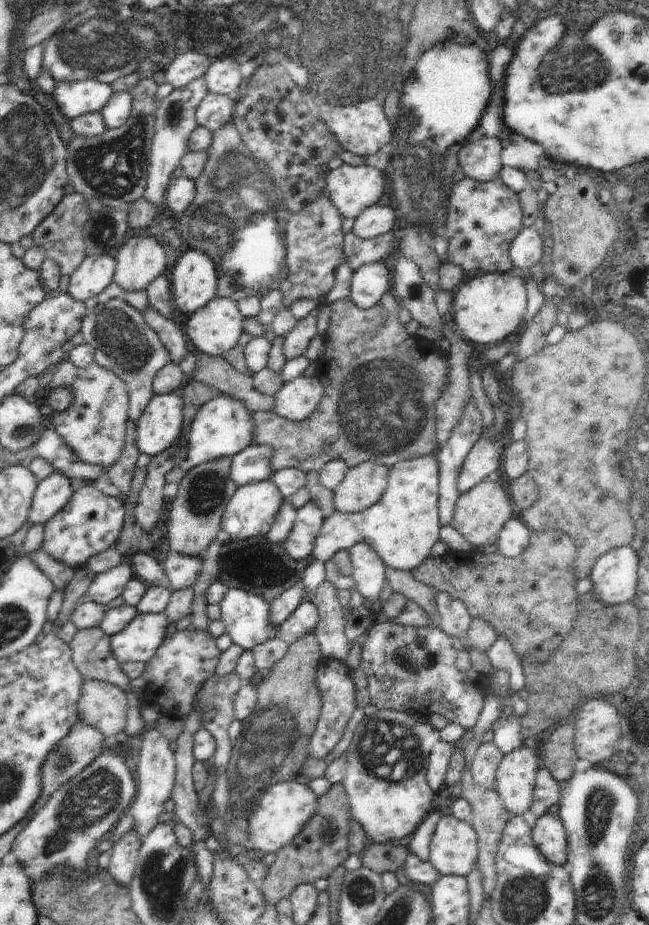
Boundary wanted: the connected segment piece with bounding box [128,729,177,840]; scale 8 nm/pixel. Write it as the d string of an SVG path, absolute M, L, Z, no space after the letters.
M157 729L148 730L142 735L142 749L138 754L138 785L132 804L128 812L135 820L134 829L144 840L145 836L158 824L158 815L163 812L164 803L171 798L175 785L177 762L175 751L172 750L171 742L167 740Z

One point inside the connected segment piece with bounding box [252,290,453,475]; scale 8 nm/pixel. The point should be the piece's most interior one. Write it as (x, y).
(381, 411)

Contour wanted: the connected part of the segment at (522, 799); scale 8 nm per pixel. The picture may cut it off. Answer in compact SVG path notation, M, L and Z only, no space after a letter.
M524 744L503 756L496 770L496 789L502 804L513 815L524 815L532 805L541 765L533 746Z

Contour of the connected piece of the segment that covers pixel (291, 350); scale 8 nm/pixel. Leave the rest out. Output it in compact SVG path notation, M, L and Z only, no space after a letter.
M321 299L322 304L312 310L306 318L298 321L296 328L284 337L284 358L291 360L297 356L304 355L307 351L310 341L317 336L317 320L318 313L322 309L324 300Z

